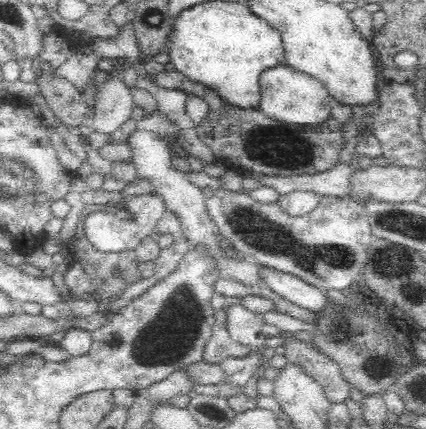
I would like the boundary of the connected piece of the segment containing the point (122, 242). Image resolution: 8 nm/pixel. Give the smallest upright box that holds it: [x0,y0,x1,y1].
[83,192,165,253]

